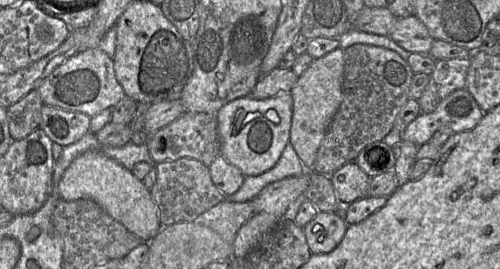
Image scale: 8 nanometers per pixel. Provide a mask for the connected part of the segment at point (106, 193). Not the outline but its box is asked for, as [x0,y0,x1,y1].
[57,151,162,242]

